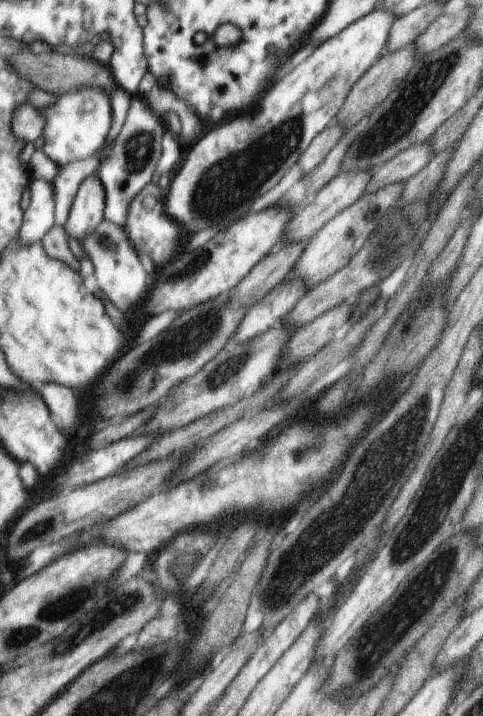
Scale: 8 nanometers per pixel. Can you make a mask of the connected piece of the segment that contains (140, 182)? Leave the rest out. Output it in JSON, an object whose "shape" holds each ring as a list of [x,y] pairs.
{"shape":[[[144,96],[132,99],[125,125],[113,142],[111,153],[103,160],[99,172],[108,192],[108,210],[106,210],[108,220],[116,224],[126,224],[132,200],[154,180],[154,174],[164,154],[167,129],[166,122],[155,113]]]}

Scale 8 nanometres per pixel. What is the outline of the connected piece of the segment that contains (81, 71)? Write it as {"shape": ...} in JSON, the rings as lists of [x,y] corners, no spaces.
{"shape":[[[30,50],[26,52],[20,52],[15,54],[11,60],[16,71],[19,71],[20,75],[23,75],[25,79],[35,83],[38,88],[43,89],[49,93],[62,94],[68,91],[75,91],[80,87],[88,85],[96,85],[98,83],[106,84],[117,84],[112,77],[113,73],[110,74],[108,66],[102,62],[98,62],[94,57],[86,58],[80,55],[71,56],[64,55],[58,52],[47,52],[34,54]]]}

